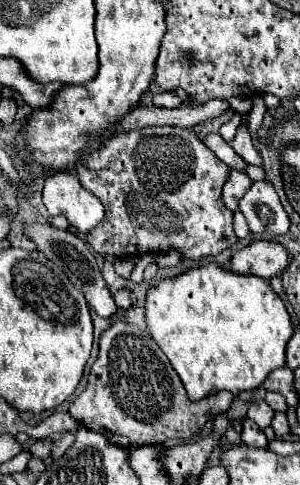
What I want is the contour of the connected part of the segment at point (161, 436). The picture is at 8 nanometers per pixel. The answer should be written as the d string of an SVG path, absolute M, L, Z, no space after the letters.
M117 321L109 329L103 331L99 339L99 357L91 367L89 381L85 391L69 405L71 417L81 423L83 427L103 433L109 441L113 441L119 447L135 449L141 445L163 445L171 439L191 439L195 437L201 427L219 413L225 413L231 407L233 395L229 391L219 391L211 397L205 397L203 401L191 401L185 393L185 387L171 367L169 359L163 355L163 351L155 345L151 335L137 325L129 325L123 321Z

